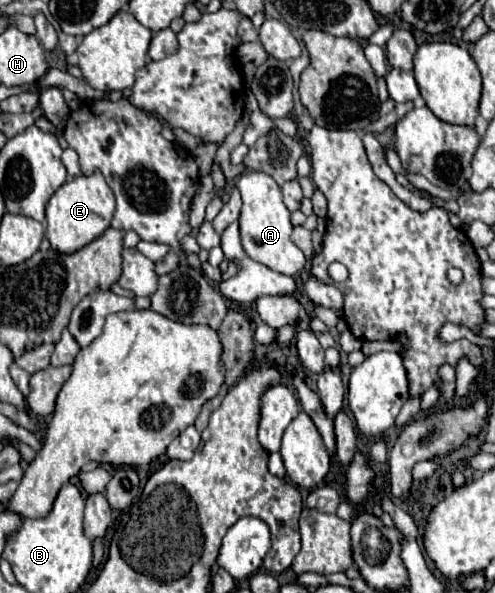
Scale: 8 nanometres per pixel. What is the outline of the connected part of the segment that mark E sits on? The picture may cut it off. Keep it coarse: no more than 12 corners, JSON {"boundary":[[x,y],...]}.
{"boundary":[[73,177],[47,203],[45,237],[71,255],[109,227],[105,177]]}

